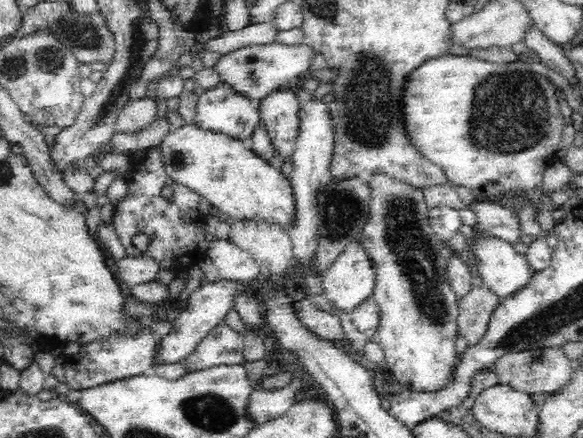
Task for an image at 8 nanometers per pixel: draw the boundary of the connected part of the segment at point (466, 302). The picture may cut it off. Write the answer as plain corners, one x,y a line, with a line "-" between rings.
473,245
463,250
466,263
472,279
468,291
458,298
458,335
468,344
468,347
479,345
490,328
491,316
495,308
503,302
483,281
483,275
477,269
477,257

